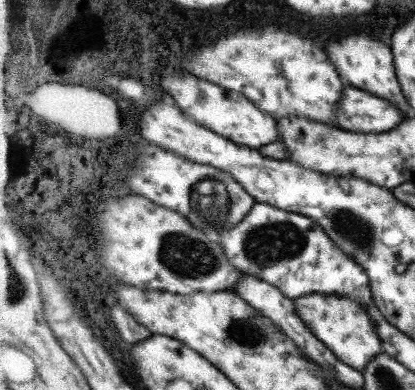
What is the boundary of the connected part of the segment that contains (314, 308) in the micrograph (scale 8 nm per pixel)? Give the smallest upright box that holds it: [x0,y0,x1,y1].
[294,294,385,371]

